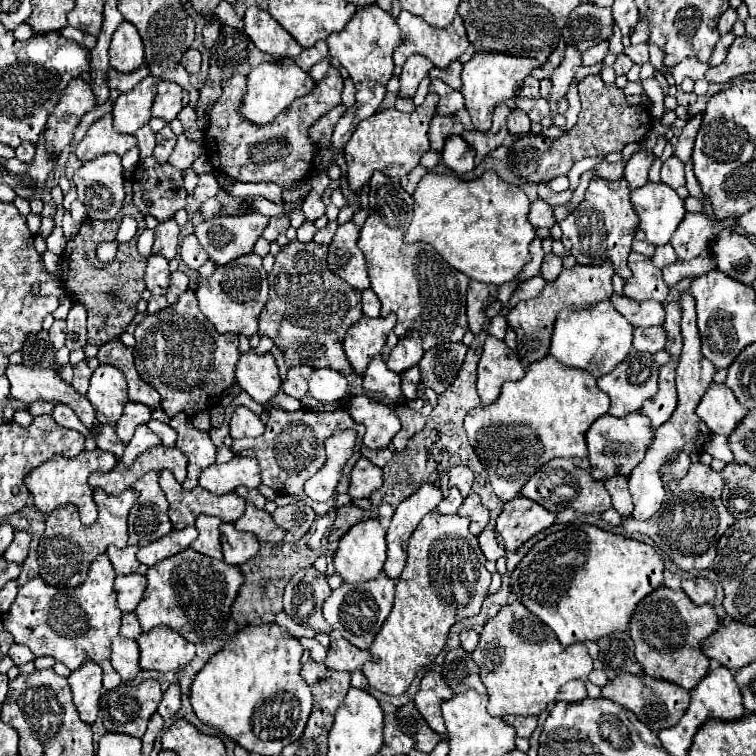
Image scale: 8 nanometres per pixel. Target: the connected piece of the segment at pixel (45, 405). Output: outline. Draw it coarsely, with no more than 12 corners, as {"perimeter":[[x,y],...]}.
{"perimeter":[[35,402],[29,406],[31,416],[53,414],[57,402]]}

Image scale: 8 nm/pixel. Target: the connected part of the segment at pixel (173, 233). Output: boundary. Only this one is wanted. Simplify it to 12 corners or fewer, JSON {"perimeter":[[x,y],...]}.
{"perimeter":[[171,218],[155,228],[153,254],[177,256],[179,226]]}

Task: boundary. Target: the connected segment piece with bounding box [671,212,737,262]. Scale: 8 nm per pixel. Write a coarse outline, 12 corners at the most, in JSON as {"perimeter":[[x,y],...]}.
{"perimeter":[[685,214],[671,246],[679,260],[699,256],[715,232],[737,218],[717,224],[705,214]]}

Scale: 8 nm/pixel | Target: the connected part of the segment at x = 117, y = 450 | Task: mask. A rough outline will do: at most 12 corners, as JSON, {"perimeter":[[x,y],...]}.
{"perimeter":[[109,424],[93,432],[97,446],[109,450],[121,460],[125,444],[117,438]]}

